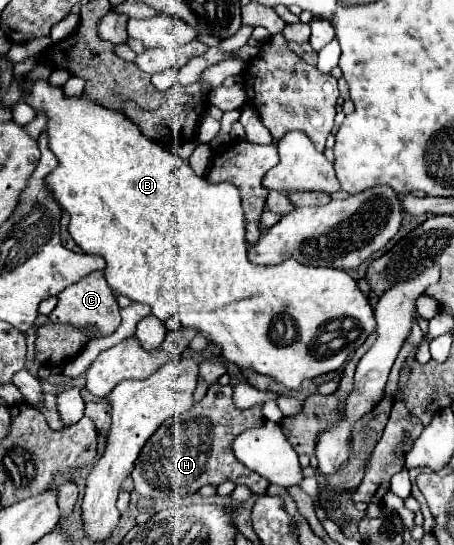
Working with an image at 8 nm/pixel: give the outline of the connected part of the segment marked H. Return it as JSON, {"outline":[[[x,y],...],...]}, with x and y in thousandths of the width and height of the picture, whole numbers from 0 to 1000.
{"outline":[[[465,706],[443,739],[430,739],[430,747],[412,758],[368,769],[346,787],[346,794],[315,820],[289,868],[297,901],[306,908],[333,916],[363,916],[372,912],[372,901],[381,908],[425,908],[447,890],[487,890],[496,883],[540,890],[557,905],[588,905],[593,883],[570,868],[548,864],[518,842],[509,828],[509,813],[522,794],[548,783],[570,783],[584,772],[575,743],[562,743],[553,750],[522,750],[509,736],[509,717],[509,706]]]}

